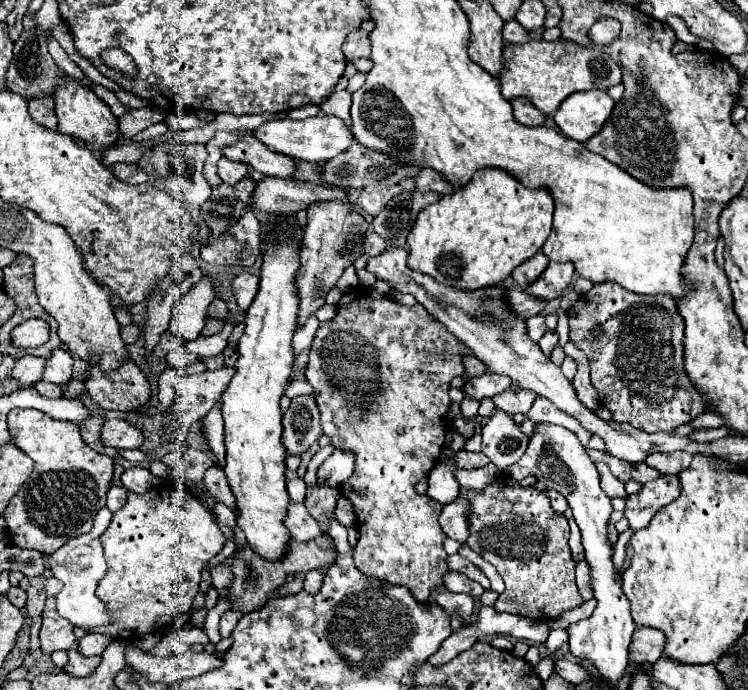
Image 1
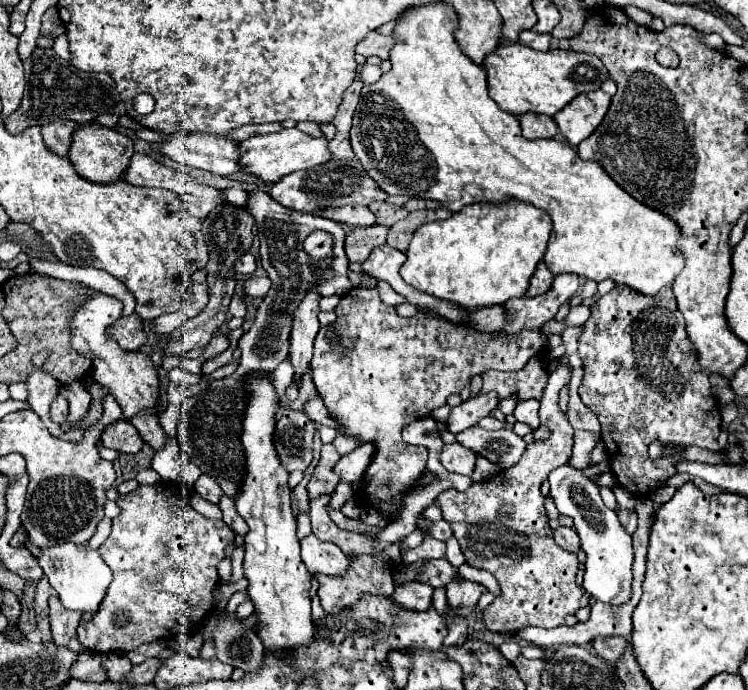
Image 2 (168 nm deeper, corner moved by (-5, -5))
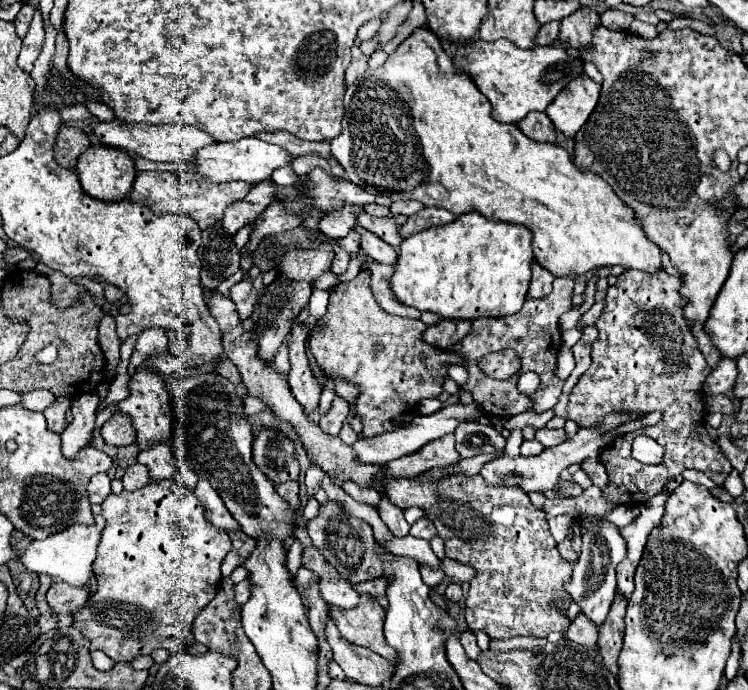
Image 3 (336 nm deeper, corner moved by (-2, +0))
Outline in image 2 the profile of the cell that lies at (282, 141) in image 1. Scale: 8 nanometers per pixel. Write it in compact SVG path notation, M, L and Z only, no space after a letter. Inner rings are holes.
M297 127L293 129L281 129L279 133L267 133L267 135L255 135L247 141L241 143L241 165L245 173L253 173L261 177L263 181L277 183L281 177L301 171L301 169L311 169L315 165L323 165L329 161L331 151L329 151L329 141L325 135L321 137L311 137Z

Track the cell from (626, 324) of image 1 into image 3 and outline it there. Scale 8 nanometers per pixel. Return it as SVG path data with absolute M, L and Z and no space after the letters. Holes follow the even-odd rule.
M628 270L618 276L618 282L608 288L606 308L596 322L600 334L592 342L592 364L570 392L568 418L580 426L598 424L602 416L630 408L664 412L654 428L630 432L602 450L600 462L608 472L608 486L602 488L602 496L610 506L646 504L662 492L670 478L686 468L702 470L718 486L724 484L732 470L718 444L702 426L706 418L702 384L706 374L710 374L710 366L702 356L694 356L698 348L684 318L686 300L680 294L680 286L682 280L664 270L656 274ZM642 434L654 438L664 448L662 464L646 466L632 458L632 440Z

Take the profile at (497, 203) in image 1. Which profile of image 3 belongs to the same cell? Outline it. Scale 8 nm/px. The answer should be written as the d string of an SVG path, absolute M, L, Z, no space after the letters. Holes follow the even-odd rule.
M468 212L466 216L458 216L454 220L454 224L446 224L446 226L438 226L438 228L428 228L426 232L418 232L410 238L406 238L400 246L400 256L398 262L394 266L394 274L390 276L390 288L392 294L396 296L396 300L404 306L414 306L420 312L434 312L444 320L476 320L476 318L502 318L502 316L512 316L516 312L520 312L522 304L526 302L526 294L528 294L528 284L530 284L530 264L534 260L532 256L532 236L528 232L528 228L516 226L516 224L506 224L506 222L494 222L494 220L486 220L484 216L478 216L478 212Z

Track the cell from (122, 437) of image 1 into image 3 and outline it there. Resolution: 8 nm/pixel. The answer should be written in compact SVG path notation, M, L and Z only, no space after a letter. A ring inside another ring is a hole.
M116 410L106 424L102 426L102 438L112 446L128 446L136 440L136 430L132 426L132 418L120 410Z

